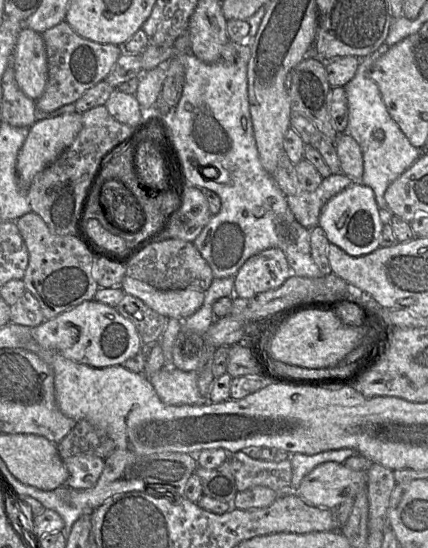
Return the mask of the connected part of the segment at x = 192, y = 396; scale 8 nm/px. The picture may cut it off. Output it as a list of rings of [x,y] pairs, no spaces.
[[[162,368],[149,377],[160,400],[167,405],[205,405],[208,397],[202,396],[198,388],[198,374],[193,371],[182,371],[177,368]]]

